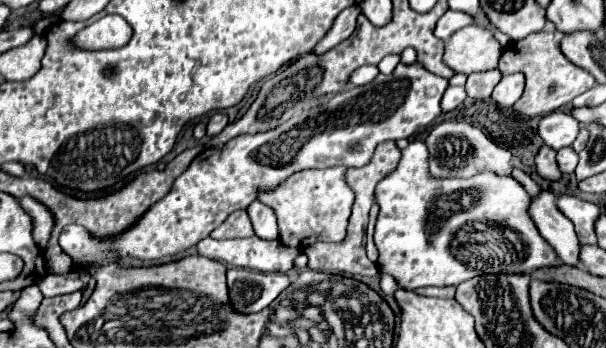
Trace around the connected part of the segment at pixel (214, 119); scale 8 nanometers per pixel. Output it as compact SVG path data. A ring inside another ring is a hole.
M214 113L214 115L210 117L210 121L208 121L208 137L218 135L226 125L228 125L228 115L224 115L224 113Z

